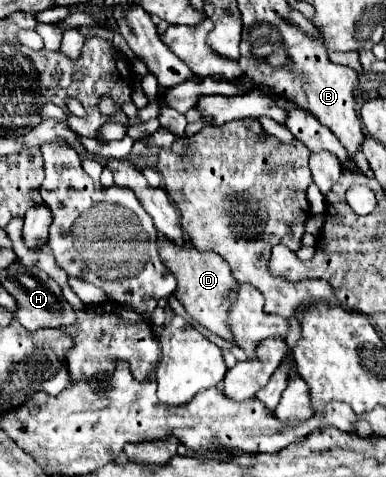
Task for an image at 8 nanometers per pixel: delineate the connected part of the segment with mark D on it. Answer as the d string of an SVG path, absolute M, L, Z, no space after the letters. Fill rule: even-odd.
M163 234L157 236L157 246L159 246L159 256L163 258L165 266L171 272L175 272L175 280L177 280L175 296L183 302L187 314L191 318L195 318L199 324L203 324L205 328L209 328L211 332L215 332L217 336L231 342L231 332L227 328L227 314L229 314L231 302L235 298L237 282L233 280L227 262L223 262L223 258L219 258L219 254L209 252L209 250L199 252L187 244L175 246L167 238L163 238Z

